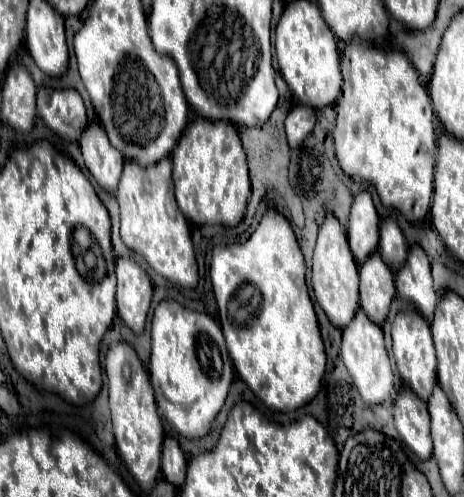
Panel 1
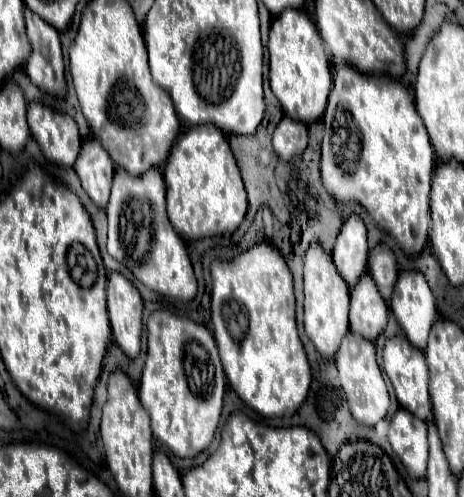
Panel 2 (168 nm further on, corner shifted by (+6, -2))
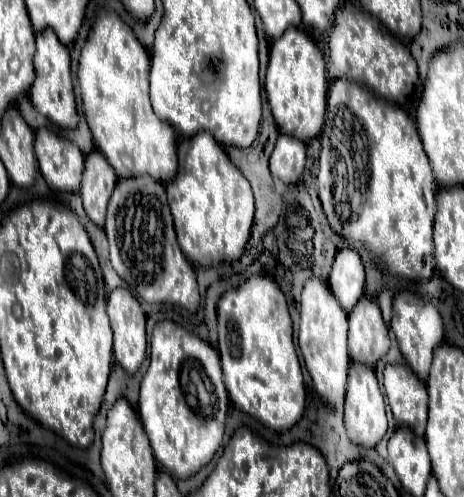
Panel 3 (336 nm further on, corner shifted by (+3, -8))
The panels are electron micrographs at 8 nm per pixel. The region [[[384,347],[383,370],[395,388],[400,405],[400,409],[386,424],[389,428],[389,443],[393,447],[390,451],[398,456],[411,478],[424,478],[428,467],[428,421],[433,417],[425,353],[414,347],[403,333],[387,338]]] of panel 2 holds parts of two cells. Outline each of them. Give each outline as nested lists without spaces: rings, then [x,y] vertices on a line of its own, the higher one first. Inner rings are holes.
[[[403,333],[387,338],[384,347],[383,370],[395,388],[400,407],[404,407],[421,421],[428,422],[433,417],[433,413],[428,391],[429,371],[424,350],[414,347]]]
[[[400,407],[386,427],[393,447],[390,451],[398,456],[411,478],[424,478],[428,467],[428,422]]]

